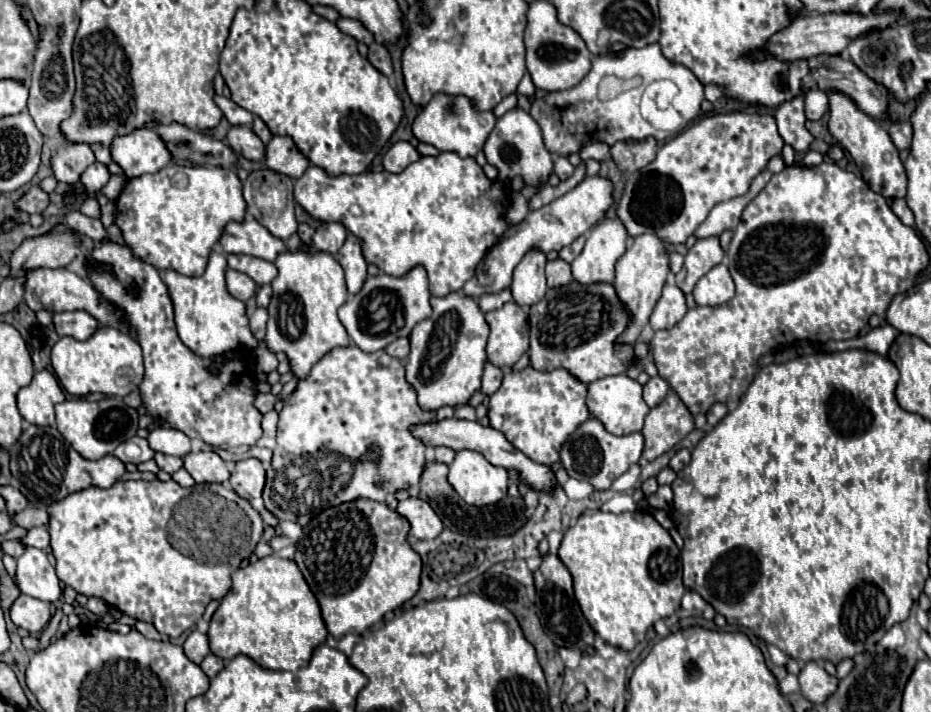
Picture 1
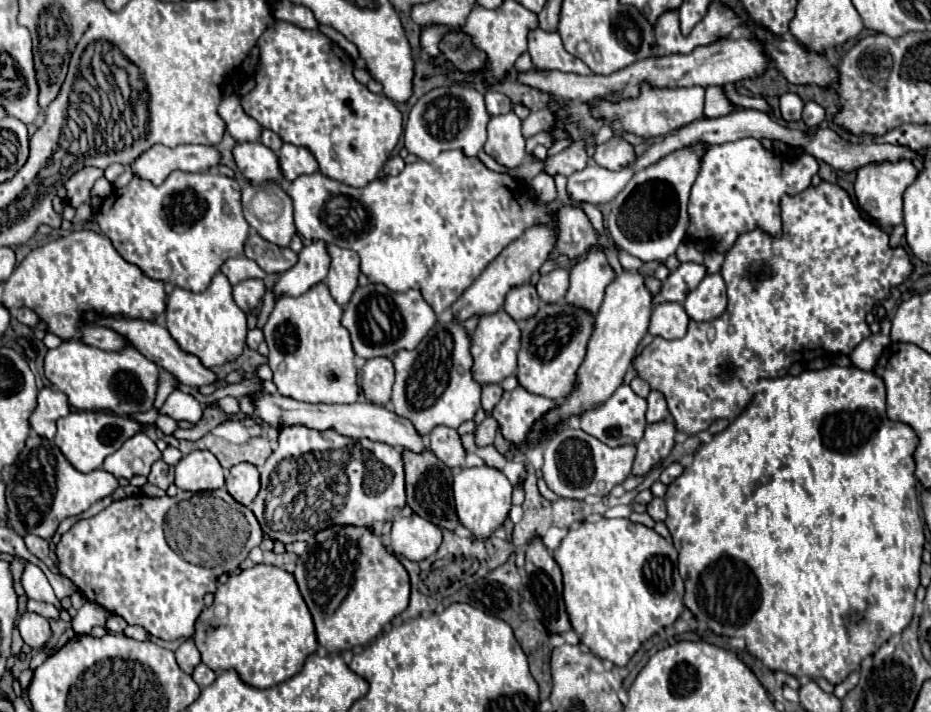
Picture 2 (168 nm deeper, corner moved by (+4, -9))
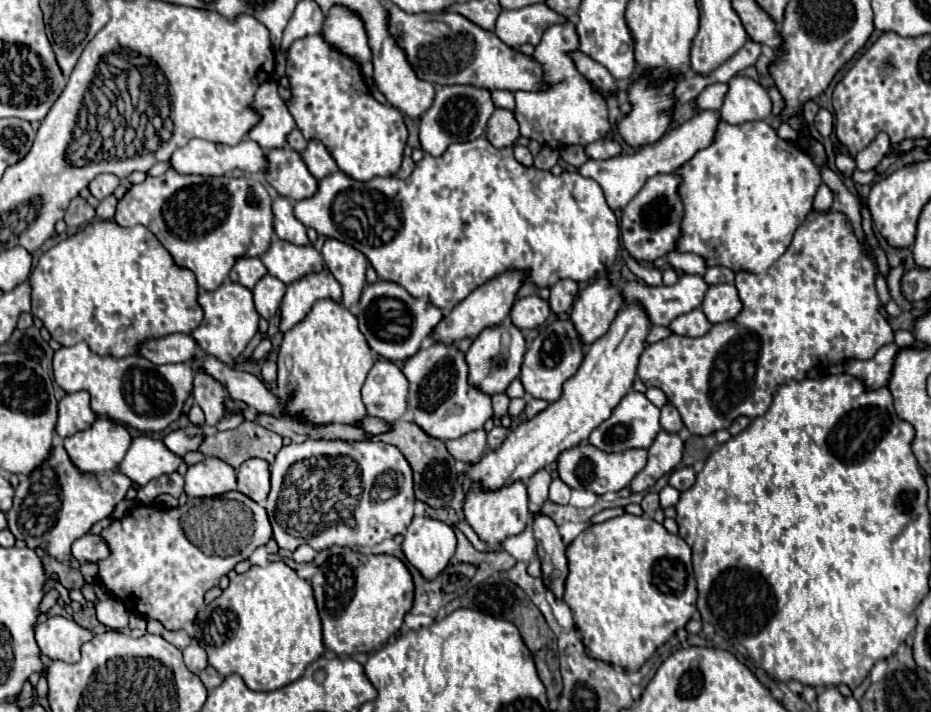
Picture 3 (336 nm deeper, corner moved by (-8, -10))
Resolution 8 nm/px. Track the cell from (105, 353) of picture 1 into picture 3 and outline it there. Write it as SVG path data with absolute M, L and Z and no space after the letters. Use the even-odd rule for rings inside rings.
M85 342L59 348L53 356L55 382L65 392L85 390L91 394L91 410L97 416L107 416L133 426L141 432L159 432L181 416L181 408L193 388L193 368L189 364L153 366L139 354L133 356L99 356Z

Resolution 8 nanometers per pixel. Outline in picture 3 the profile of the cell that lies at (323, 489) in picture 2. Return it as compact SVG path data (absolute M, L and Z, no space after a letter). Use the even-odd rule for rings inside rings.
M305 440L301 444L289 444L283 446L279 450L279 454L275 456L275 462L271 466L271 489L265 500L265 510L269 514L271 526L273 526L273 538L277 540L279 548L283 550L295 550L301 544L309 544L315 550L321 548L329 548L333 544L337 546L365 546L371 548L379 542L383 542L385 538L393 538L395 534L401 534L411 518L413 518L413 504L415 504L415 496L413 496L413 474L411 474L411 466L407 464L405 456L399 452L399 448L383 444L383 442L371 442L371 440L361 440L361 442L345 442L345 440Z

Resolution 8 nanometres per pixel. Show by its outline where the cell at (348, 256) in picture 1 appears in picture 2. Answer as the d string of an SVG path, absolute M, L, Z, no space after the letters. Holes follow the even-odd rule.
M327 245L327 253L331 257L329 275L325 279L325 285L329 287L333 299L345 307L357 289L357 277L359 277L359 257L351 249L343 249L337 245Z

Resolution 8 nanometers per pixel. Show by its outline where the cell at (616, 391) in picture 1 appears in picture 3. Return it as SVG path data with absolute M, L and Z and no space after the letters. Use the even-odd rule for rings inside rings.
M631 390L615 408L615 412L601 422L589 436L589 442L595 444L597 448L609 450L609 452L623 452L629 448L649 448L659 434L661 424L659 424L659 408L653 406L645 394Z

